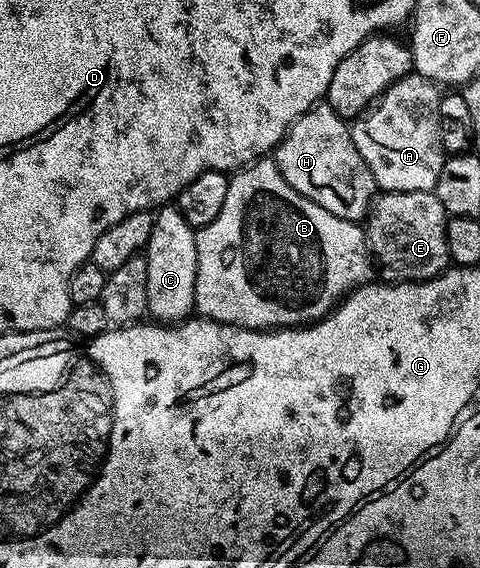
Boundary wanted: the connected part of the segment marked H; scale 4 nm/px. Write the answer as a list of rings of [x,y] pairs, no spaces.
[[[325,102],[307,110],[289,128],[289,133],[277,143],[275,163],[285,181],[299,194],[344,220],[364,221],[379,192],[367,162],[363,162],[363,154],[355,146],[346,117]]]

